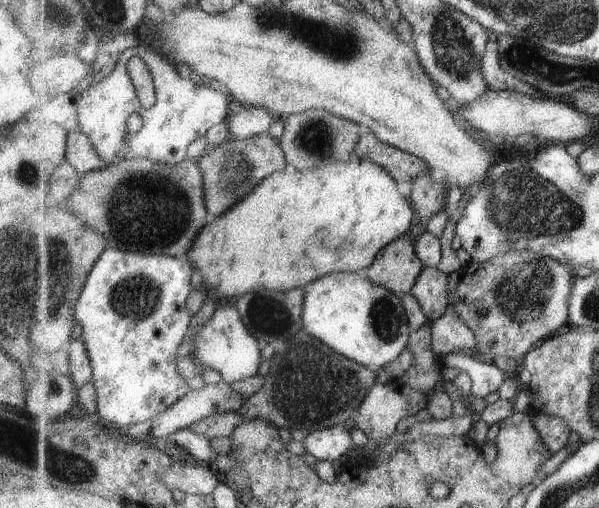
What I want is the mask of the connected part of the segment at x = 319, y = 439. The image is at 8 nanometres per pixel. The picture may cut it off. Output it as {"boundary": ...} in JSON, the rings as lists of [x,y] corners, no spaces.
{"boundary":[[[344,425],[308,433],[303,442],[315,458],[330,461],[334,465],[347,459],[347,454],[355,447],[355,442],[351,440],[351,432]]]}

